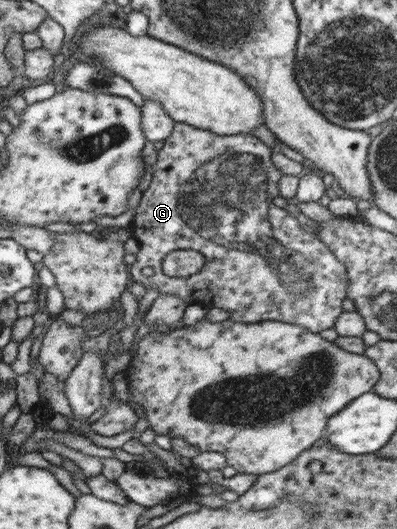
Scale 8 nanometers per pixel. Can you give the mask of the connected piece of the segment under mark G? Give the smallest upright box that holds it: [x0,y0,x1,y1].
[129,123,350,333]

